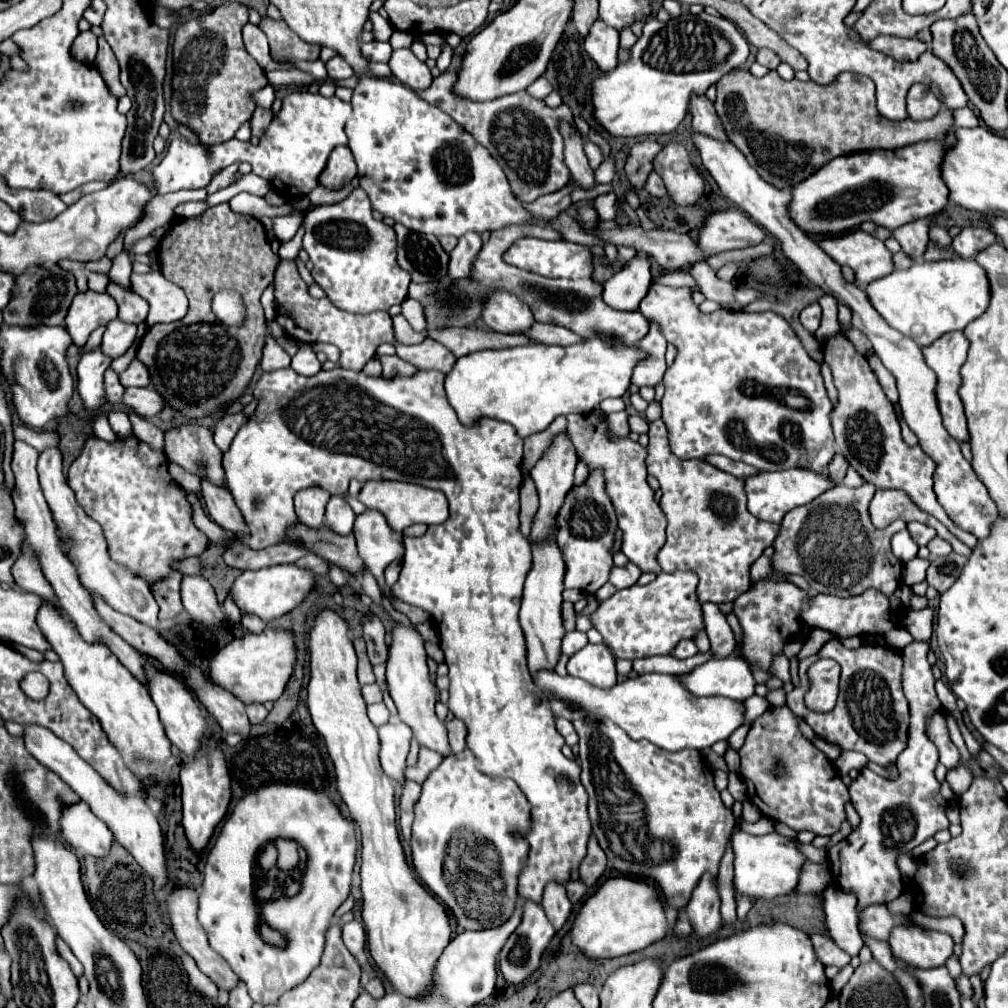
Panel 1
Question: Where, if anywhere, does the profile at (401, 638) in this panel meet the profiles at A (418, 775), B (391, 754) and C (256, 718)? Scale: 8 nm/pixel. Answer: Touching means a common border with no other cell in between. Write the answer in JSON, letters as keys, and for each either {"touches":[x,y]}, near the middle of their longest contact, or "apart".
{"A":{"touches":[433,750]},"B":{"touches":[408,725]},"C":"apart"}

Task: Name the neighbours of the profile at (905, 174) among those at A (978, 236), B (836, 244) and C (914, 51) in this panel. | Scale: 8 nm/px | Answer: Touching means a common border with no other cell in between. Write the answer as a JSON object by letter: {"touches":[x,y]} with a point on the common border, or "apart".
{"A":"apart","B":{"touches":[842,233]},"C":"apart"}

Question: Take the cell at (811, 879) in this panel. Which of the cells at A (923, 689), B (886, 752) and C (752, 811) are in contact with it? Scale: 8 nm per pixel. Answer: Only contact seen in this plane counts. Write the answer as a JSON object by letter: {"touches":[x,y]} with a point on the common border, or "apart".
{"A":{"touches":[829,871]},"B":"apart","C":"apart"}

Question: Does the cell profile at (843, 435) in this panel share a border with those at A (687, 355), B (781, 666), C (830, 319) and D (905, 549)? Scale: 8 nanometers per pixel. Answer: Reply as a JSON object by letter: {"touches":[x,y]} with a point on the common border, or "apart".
{"A":{"touches":[832,430]},"B":"apart","C":{"touches":[830,336]},"D":"apart"}

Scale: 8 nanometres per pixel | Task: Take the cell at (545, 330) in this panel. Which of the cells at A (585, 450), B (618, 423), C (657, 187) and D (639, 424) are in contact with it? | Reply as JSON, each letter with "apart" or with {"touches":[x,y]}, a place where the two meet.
{"A":"apart","B":"apart","C":"apart","D":"apart"}

